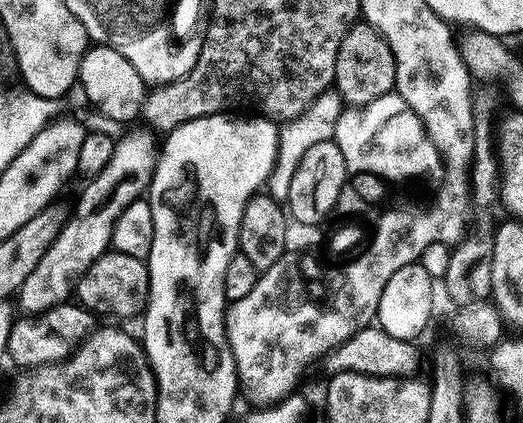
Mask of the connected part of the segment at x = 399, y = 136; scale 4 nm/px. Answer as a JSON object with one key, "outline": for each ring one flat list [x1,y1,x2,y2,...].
{"outline":[[395,90,374,98,369,104,345,107,336,119,336,127,334,139,342,150,342,158,346,158,346,166,353,173,369,172,384,180,418,177,427,136,420,120]]}

